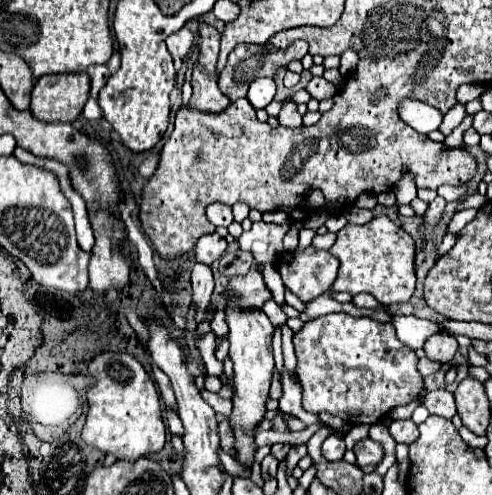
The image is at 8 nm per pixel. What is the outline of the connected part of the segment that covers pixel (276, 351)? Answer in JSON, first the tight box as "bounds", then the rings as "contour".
{"bounds":[272,327,284,373],"contour":[[[274,327],[272,348],[275,361],[275,368],[279,373],[281,373],[284,370],[284,360],[282,354],[281,329],[278,327]]]}

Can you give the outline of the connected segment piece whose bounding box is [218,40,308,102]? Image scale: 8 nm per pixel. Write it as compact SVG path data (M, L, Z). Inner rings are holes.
M296 40L288 50L280 50L280 48L270 48L270 46L256 46L256 44L238 44L230 56L228 56L228 62L226 62L226 68L222 70L220 74L220 80L218 80L218 86L220 90L234 102L238 98L244 98L246 92L248 92L248 86L254 78L260 78L260 76L268 76L268 78L274 78L276 72L282 68L282 66L288 66L292 60L302 60L304 56L308 54L308 44L304 40Z

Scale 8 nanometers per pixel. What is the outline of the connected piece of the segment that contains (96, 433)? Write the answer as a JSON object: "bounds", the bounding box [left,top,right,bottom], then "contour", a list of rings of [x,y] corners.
{"bounds":[82,352,166,460],"contour":[[[102,352],[92,358],[88,364],[90,376],[96,378],[96,384],[88,390],[88,416],[86,424],[82,430],[82,438],[86,444],[106,452],[106,454],[116,454],[118,460],[138,460],[140,456],[154,454],[162,450],[166,442],[166,426],[162,420],[162,406],[160,406],[160,396],[156,390],[156,384],[150,380],[148,372],[142,368],[142,364],[132,358],[126,352]]]}

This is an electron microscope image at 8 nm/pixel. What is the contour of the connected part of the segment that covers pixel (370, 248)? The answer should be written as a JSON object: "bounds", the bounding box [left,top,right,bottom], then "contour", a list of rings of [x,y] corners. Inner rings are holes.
{"bounds":[330,216,414,306],"contour":[[[376,216],[364,226],[346,224],[338,232],[330,252],[340,260],[338,278],[332,284],[334,292],[348,292],[352,296],[366,292],[384,306],[394,302],[408,302],[414,294],[414,240],[388,216]]]}

